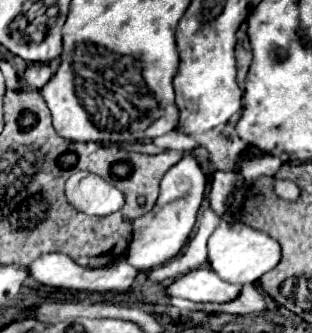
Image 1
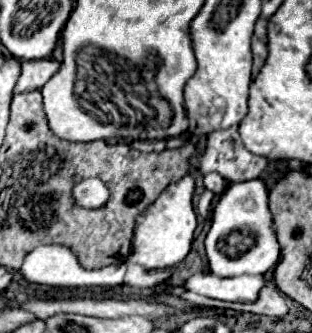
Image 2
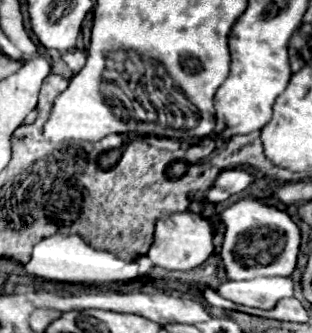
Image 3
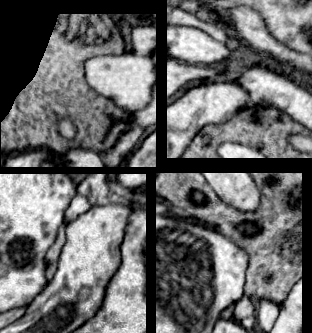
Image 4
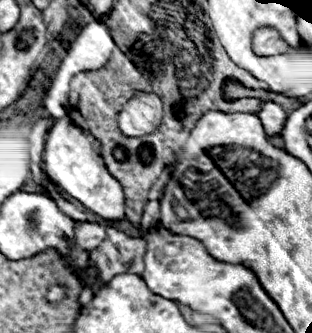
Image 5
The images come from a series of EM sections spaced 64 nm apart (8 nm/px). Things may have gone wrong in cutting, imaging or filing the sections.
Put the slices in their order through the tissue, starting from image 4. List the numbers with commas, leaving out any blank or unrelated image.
4, 1, 5, 2, 3

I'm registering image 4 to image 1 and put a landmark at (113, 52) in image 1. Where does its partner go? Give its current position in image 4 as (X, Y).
(162, 309)

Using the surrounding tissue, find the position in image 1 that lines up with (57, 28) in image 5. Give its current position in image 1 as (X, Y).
(50, 307)

